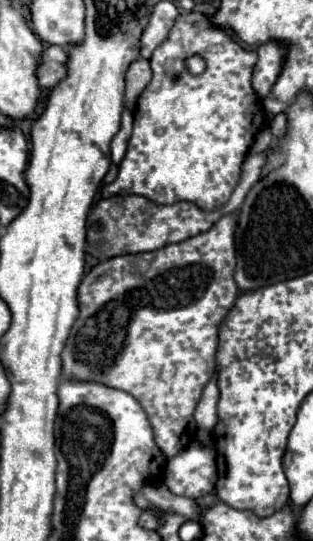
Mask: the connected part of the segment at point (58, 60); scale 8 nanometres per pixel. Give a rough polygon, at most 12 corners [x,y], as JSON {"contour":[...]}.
{"contour":[[44,45],[36,77],[52,89],[66,75],[66,51]]}

